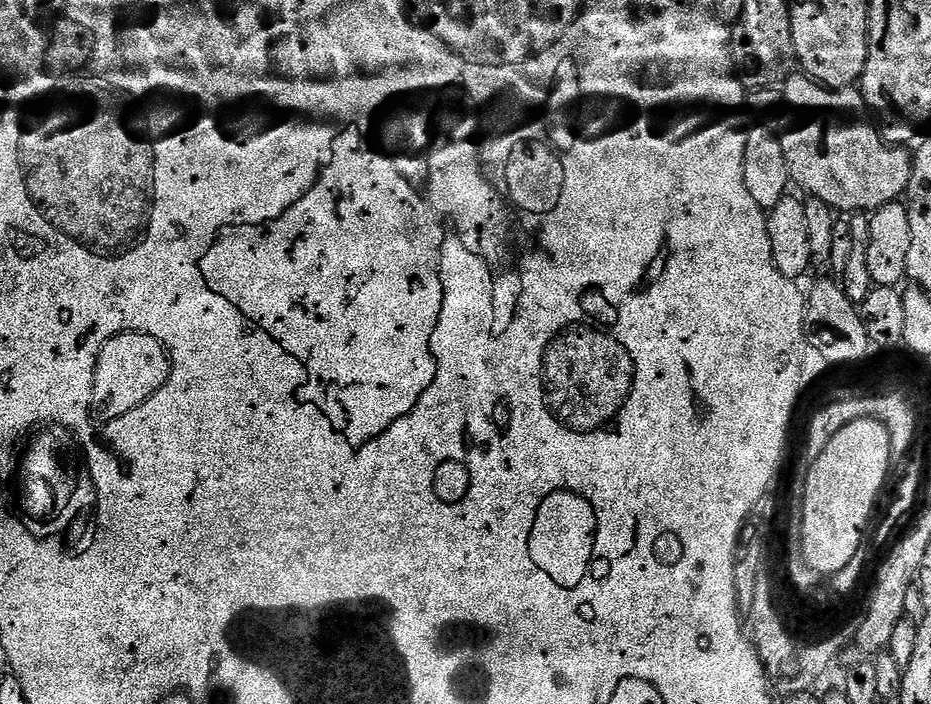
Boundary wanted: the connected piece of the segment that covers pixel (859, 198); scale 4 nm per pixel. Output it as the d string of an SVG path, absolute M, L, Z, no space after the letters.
M792 74L783 81L782 87L784 90L784 108L788 112L788 129L785 132L779 133L780 141L782 142L782 154L786 154L786 162L788 163L788 174L793 185L796 184L800 188L805 188L805 193L814 198L822 198L822 202L829 204L831 208L836 209L837 213L844 214L871 214L877 208L886 206L887 204L899 201L901 197L908 191L908 183L912 177L912 158L913 153L904 146L893 146L884 139L881 129L875 128L874 125L868 121L869 113L866 111L866 101L864 99L863 91L857 90L855 87L851 88L826 88L822 84L817 84L811 76L807 74Z

